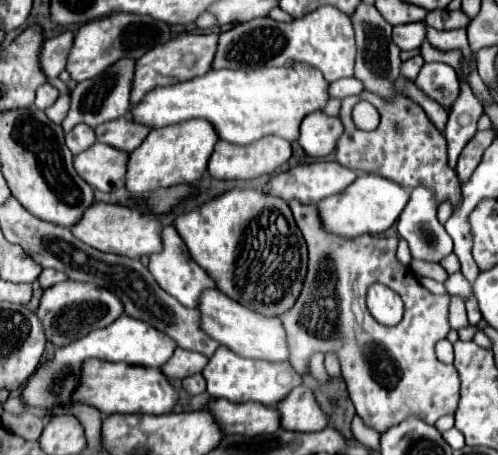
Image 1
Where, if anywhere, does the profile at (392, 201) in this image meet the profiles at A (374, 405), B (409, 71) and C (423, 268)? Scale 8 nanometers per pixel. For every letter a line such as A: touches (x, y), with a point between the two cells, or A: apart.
A: touches (337, 233)
B: apart
C: apart

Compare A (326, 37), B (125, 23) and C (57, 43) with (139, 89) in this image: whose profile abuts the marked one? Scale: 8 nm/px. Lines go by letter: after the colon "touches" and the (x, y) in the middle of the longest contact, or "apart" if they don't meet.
A: touches (215, 50)
B: touches (154, 47)
C: apart

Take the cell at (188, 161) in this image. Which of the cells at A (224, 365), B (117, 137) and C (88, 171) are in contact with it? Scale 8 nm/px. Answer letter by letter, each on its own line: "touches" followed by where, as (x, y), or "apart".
A: apart
B: touches (141, 143)
C: touches (125, 170)

